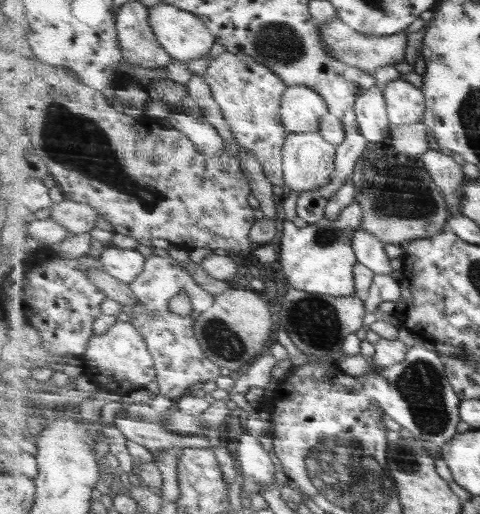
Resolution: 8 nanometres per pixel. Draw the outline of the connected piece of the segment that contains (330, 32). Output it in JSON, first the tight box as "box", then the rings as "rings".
{"box":[320,17,408,74],"rings":[[[337,17],[328,23],[320,23],[321,36],[323,44],[333,56],[340,61],[363,69],[371,74],[376,73],[380,67],[386,65],[396,65],[406,61],[406,51],[408,51],[408,35],[404,32],[394,34],[393,36],[371,36],[366,35],[351,27],[349,22]]]}

